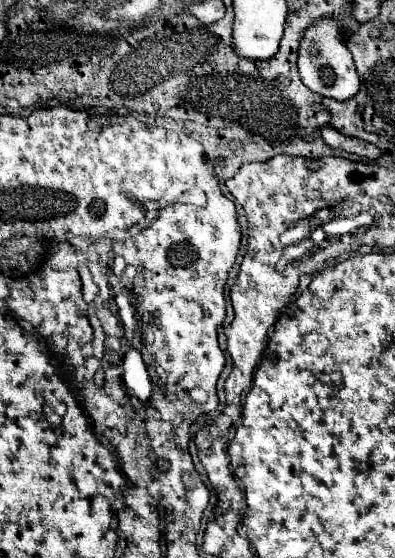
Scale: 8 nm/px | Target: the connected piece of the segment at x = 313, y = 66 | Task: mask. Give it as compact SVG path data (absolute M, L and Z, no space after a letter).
M323 16L307 26L299 46L299 72L303 84L309 90L335 100L349 100L351 96L355 96L355 92L359 92L361 84L353 64L353 56L345 40L341 40L343 36L345 28L339 28L339 22L333 16Z

